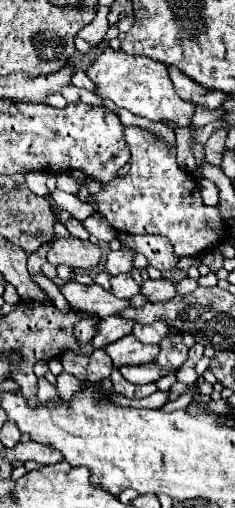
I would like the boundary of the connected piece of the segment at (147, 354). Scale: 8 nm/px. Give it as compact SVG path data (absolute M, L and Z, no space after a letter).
M129 335L129 337L123 337L119 341L109 343L105 347L105 351L113 359L115 367L123 367L123 365L141 365L141 363L153 361L159 353L159 347L143 345L133 335Z

